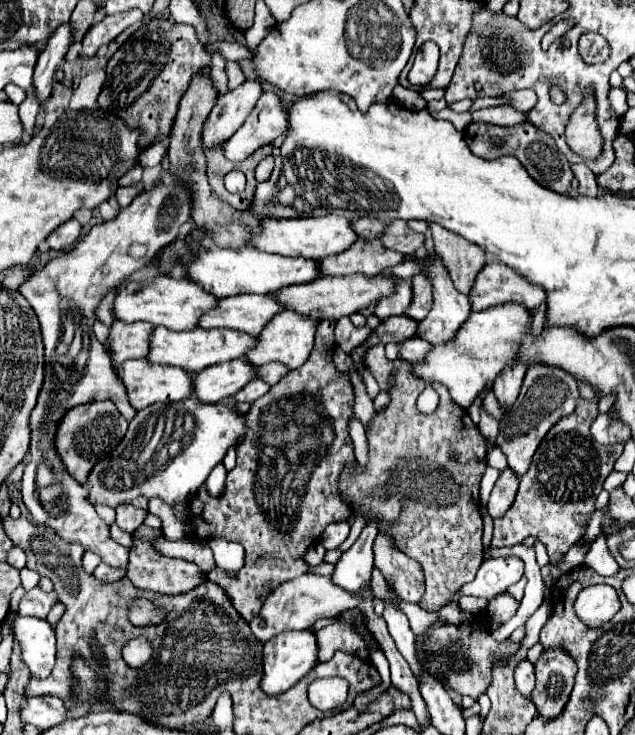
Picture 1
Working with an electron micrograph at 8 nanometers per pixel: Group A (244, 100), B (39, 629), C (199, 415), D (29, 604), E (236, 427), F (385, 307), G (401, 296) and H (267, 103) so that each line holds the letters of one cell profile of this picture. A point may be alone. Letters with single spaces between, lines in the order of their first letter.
A
B
C E
D
F G
H

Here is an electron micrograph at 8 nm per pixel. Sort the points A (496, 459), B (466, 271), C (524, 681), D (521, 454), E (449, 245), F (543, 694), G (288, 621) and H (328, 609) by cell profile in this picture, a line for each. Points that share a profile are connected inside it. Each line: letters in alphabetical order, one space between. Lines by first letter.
A
B E
C
D
F
G H

